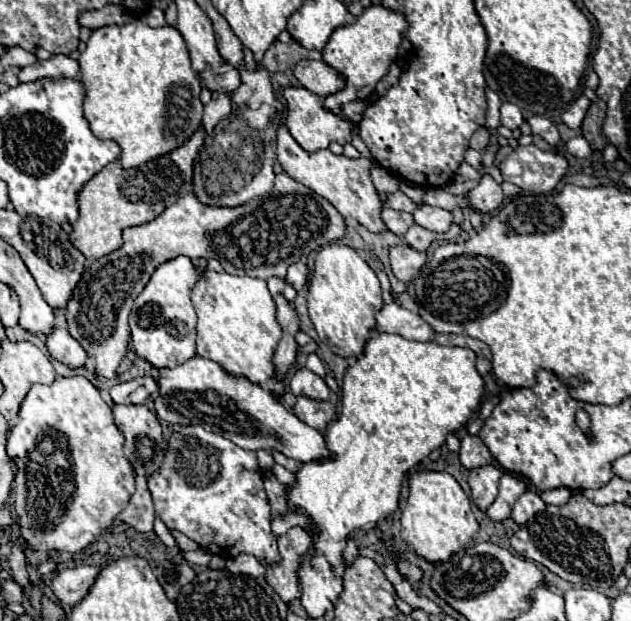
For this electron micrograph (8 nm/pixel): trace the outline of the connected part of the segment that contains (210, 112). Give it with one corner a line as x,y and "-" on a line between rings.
212,95
212,101
204,105
204,115
202,115
202,127
206,133
212,133
212,129
230,115
230,97
228,95

